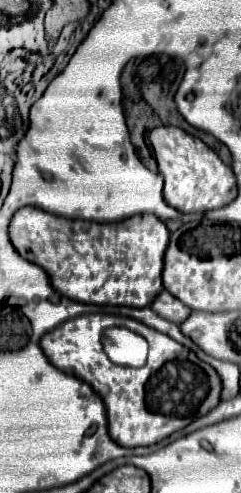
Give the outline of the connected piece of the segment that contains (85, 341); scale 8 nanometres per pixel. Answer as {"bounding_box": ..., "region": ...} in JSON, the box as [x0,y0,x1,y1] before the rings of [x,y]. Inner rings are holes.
{"bounding_box":[40,314,220,448],"region":[[[82,314],[44,334],[40,348],[56,368],[66,374],[70,372],[94,388],[106,406],[108,434],[116,444],[124,448],[156,444],[172,432],[188,426],[192,420],[208,414],[220,402],[220,378],[210,364],[198,360],[194,352],[170,336],[144,326],[134,318]],[[112,326],[134,330],[146,338],[150,350],[148,360],[142,368],[120,366],[108,360],[102,348],[102,336]]]}

